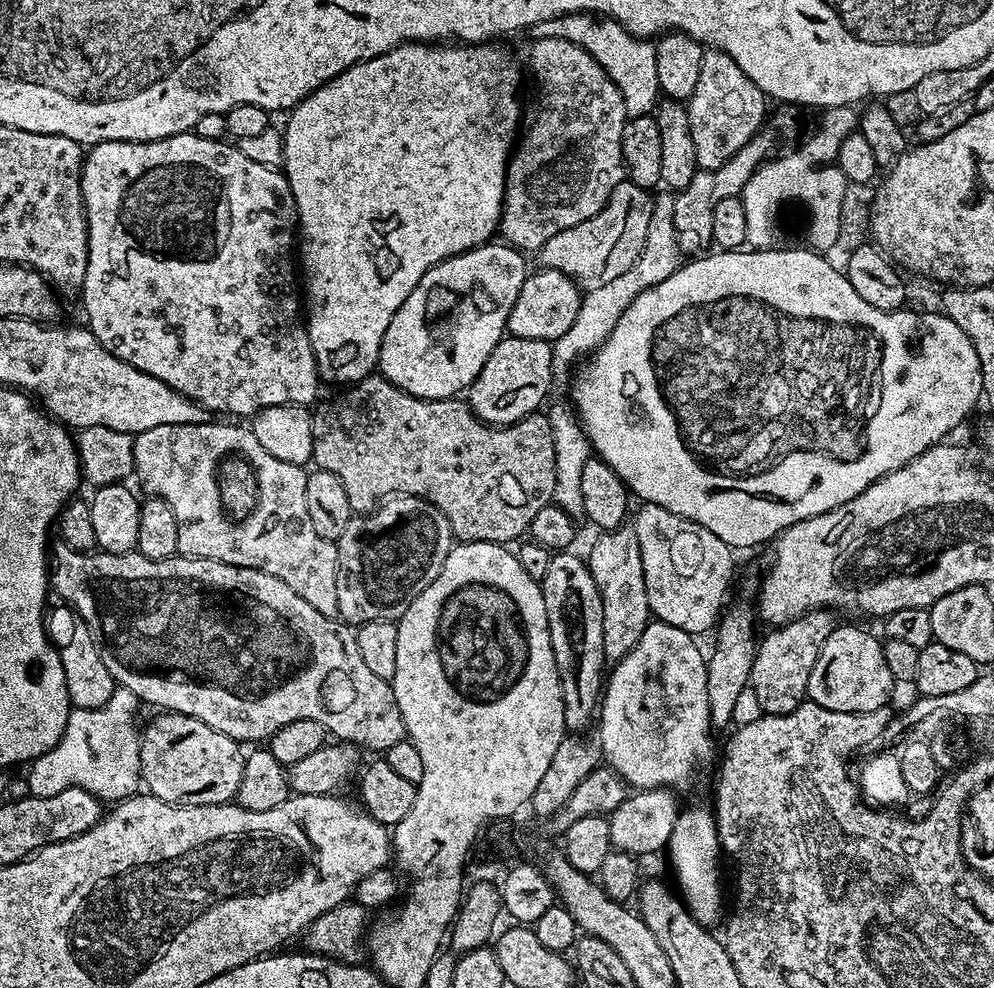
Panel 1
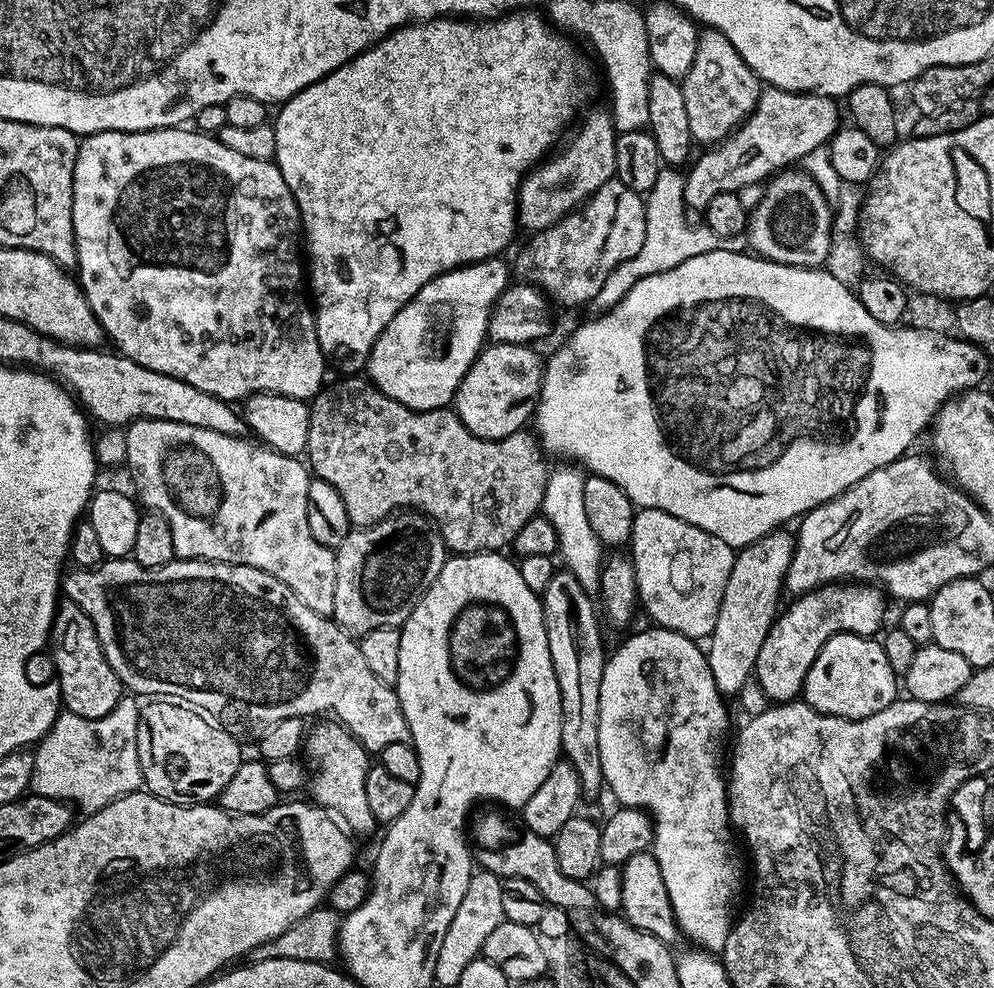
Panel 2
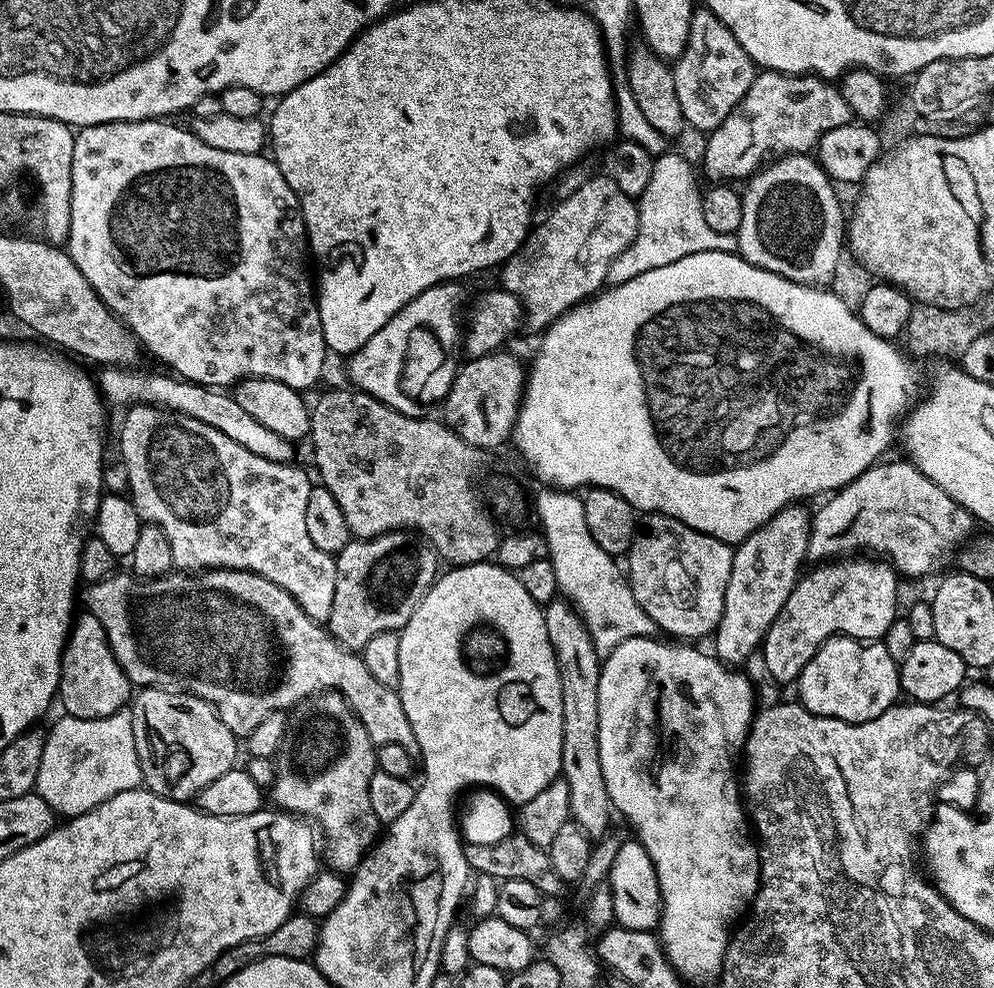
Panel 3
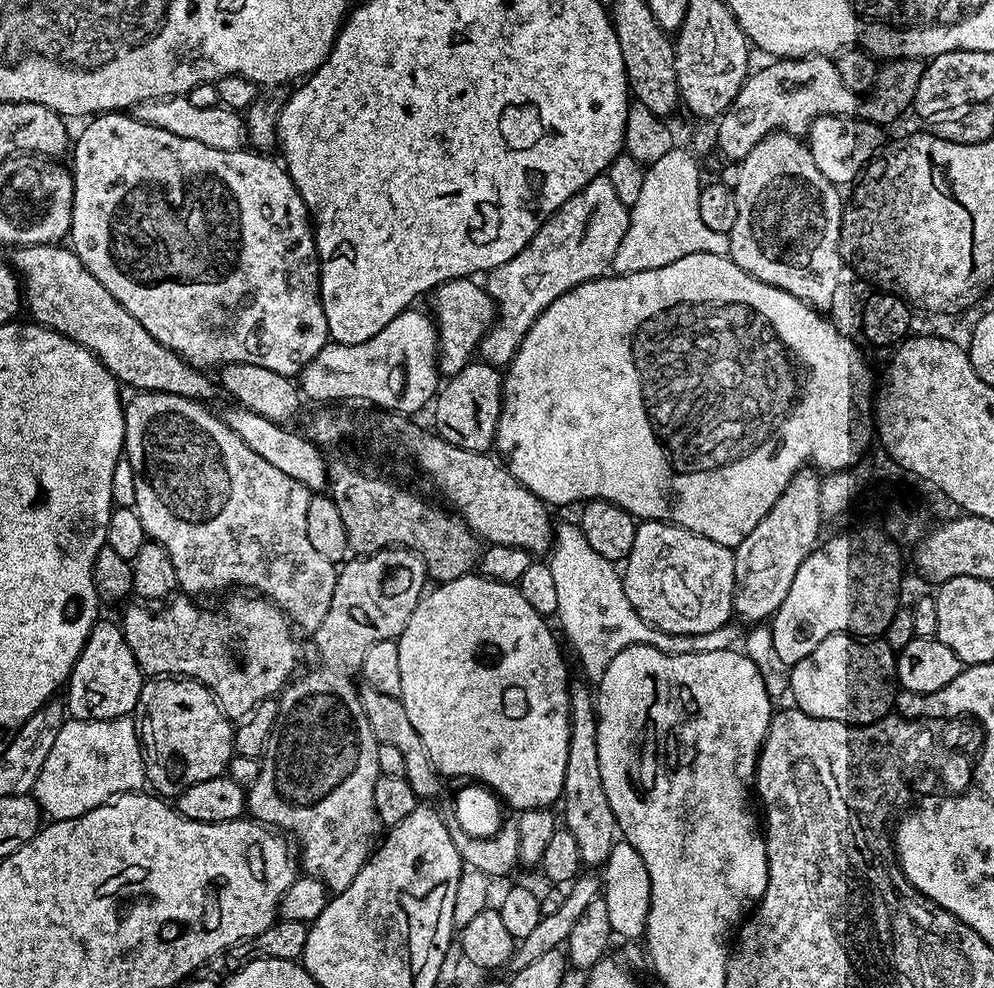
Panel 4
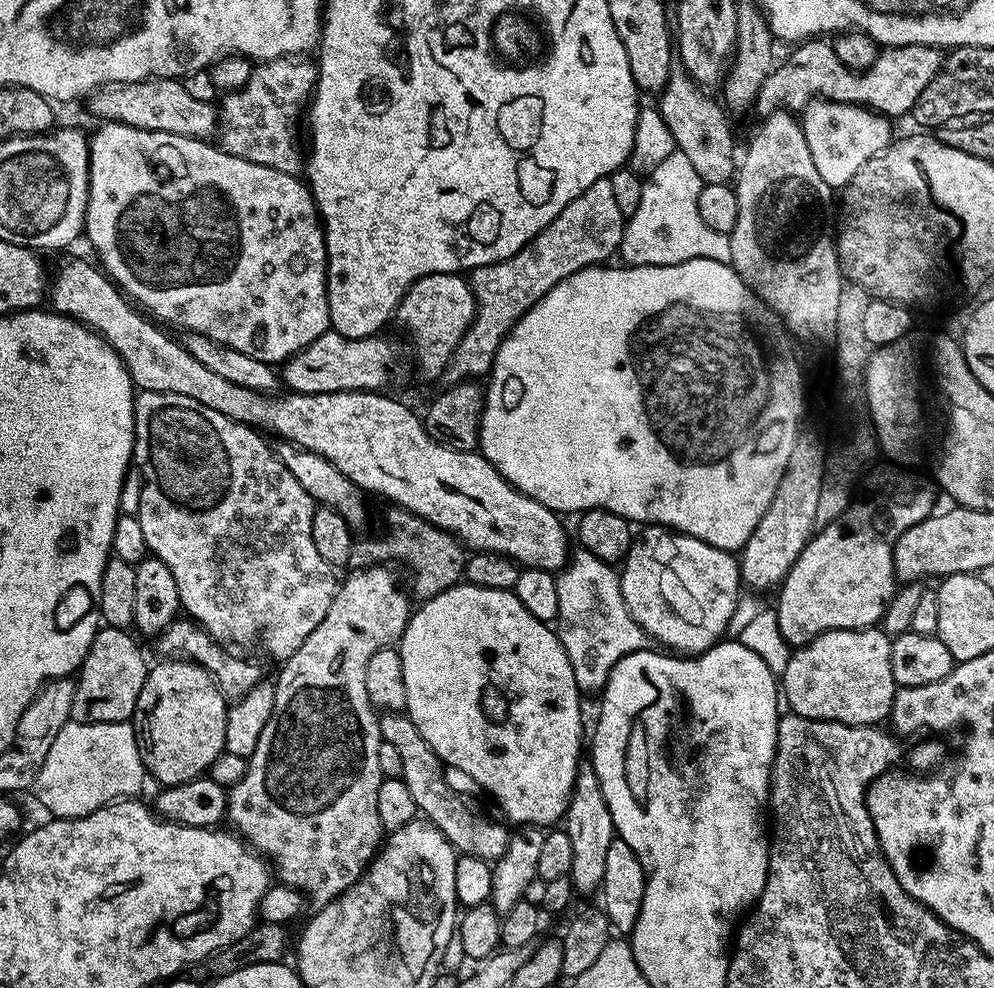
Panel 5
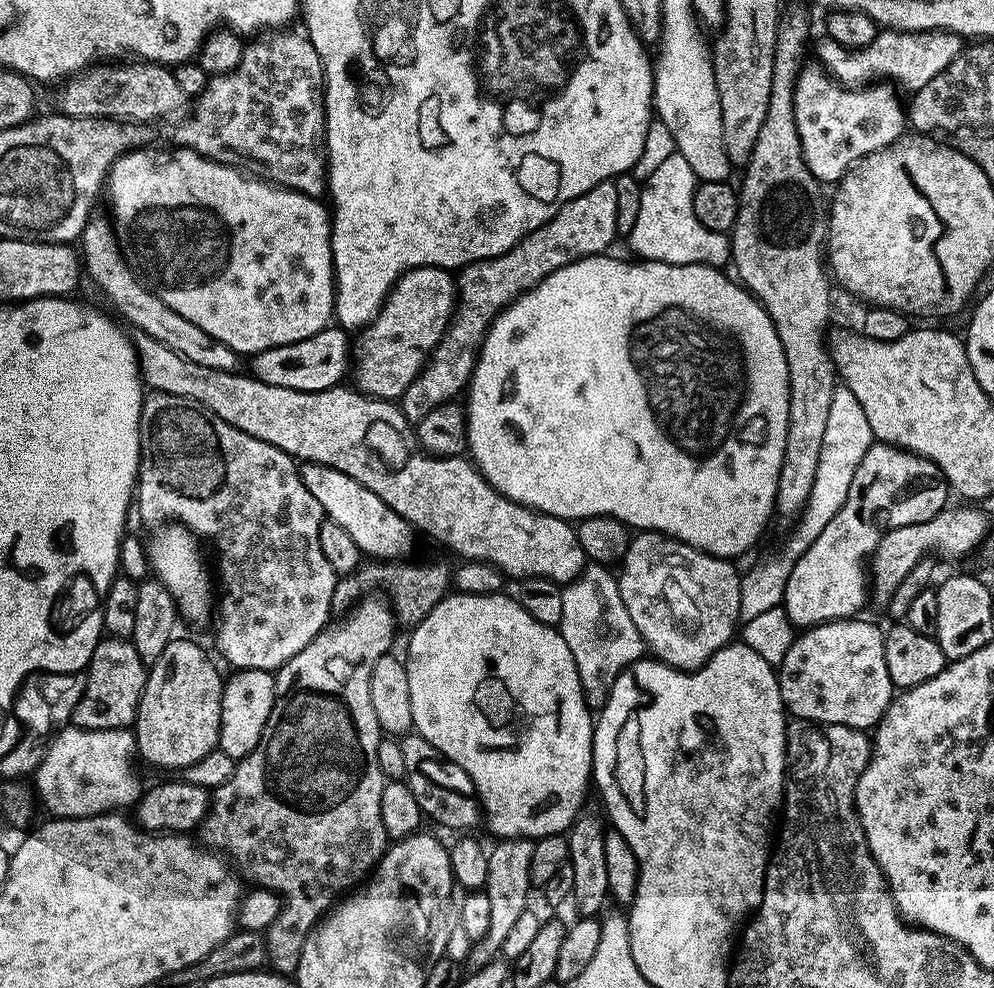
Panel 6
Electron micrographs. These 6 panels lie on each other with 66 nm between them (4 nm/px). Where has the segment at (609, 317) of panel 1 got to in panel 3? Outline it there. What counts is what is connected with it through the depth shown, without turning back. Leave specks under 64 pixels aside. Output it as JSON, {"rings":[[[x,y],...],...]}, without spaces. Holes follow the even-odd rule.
{"rings":[[[671,150],[654,159],[654,174],[646,190],[638,197],[638,234],[634,242],[614,262],[608,271],[607,283],[615,286],[646,274],[646,270],[658,270],[658,266],[670,266],[678,258],[703,252],[736,252],[736,237],[718,234],[710,230],[702,214],[702,184],[696,181],[696,172],[684,156]]]}

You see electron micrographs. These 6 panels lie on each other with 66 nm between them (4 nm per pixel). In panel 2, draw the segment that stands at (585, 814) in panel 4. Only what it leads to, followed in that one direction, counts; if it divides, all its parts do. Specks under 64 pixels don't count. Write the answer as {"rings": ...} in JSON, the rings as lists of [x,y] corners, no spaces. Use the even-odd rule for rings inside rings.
{"rings":[[[558,570],[554,574],[554,578],[550,578],[550,586],[546,586],[546,590],[542,594],[542,603],[544,606],[544,625],[546,626],[546,642],[550,646],[550,658],[554,662],[554,678],[558,678],[558,690],[562,698],[562,738],[560,739],[560,750],[563,759],[568,760],[574,766],[574,770],[578,770],[578,778],[580,779],[580,790],[585,797],[596,796],[605,787],[604,775],[602,774],[602,754],[598,754],[598,694],[600,693],[600,683],[602,682],[602,670],[606,659],[606,651],[604,652],[604,640],[600,637],[600,624],[596,621],[596,608],[592,605],[593,597],[578,582],[578,578],[574,578],[574,574],[567,570]]]}

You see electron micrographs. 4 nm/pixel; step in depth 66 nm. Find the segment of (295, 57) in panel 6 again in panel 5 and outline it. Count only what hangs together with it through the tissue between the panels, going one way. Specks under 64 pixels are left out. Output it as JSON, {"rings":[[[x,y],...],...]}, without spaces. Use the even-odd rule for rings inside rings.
{"rings":[[[279,56],[277,60],[265,60],[257,63],[252,69],[246,86],[229,92],[218,104],[218,146],[223,152],[234,154],[238,158],[246,158],[255,164],[270,166],[279,172],[291,176],[297,175],[302,168],[300,148],[296,145],[296,127],[301,127],[300,111],[305,111],[310,97],[316,87],[316,74],[318,68],[308,58],[289,58]]]}

